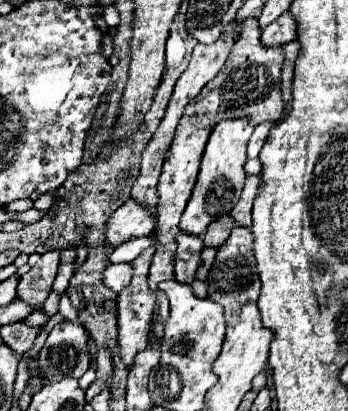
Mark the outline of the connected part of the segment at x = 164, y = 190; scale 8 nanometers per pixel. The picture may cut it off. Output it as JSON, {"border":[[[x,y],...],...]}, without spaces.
{"border":[[[248,18],[244,22],[244,30],[240,34],[240,38],[236,40],[236,44],[232,48],[238,48],[224,64],[224,70],[220,70],[220,74],[208,82],[208,86],[204,86],[204,90],[190,102],[190,106],[184,112],[184,118],[178,126],[176,138],[172,142],[172,148],[168,152],[168,158],[162,166],[162,176],[160,176],[160,184],[158,184],[158,194],[160,194],[160,202],[158,202],[158,230],[156,230],[156,238],[158,238],[158,250],[152,258],[152,266],[150,266],[150,276],[148,276],[148,284],[150,290],[156,292],[158,300],[156,300],[156,318],[158,324],[152,326],[154,334],[158,336],[158,328],[162,328],[166,316],[168,316],[168,298],[164,298],[164,294],[158,292],[158,284],[164,278],[174,278],[174,252],[176,252],[176,236],[180,234],[180,216],[190,200],[190,194],[194,190],[198,172],[200,172],[200,160],[208,142],[208,136],[212,134],[214,126],[222,120],[222,118],[248,118],[252,126],[258,126],[266,120],[274,120],[278,122],[282,118],[282,92],[280,92],[280,72],[282,72],[282,64],[284,64],[284,52],[282,46],[274,46],[274,48],[266,48],[260,42],[260,22],[256,18]]]}

